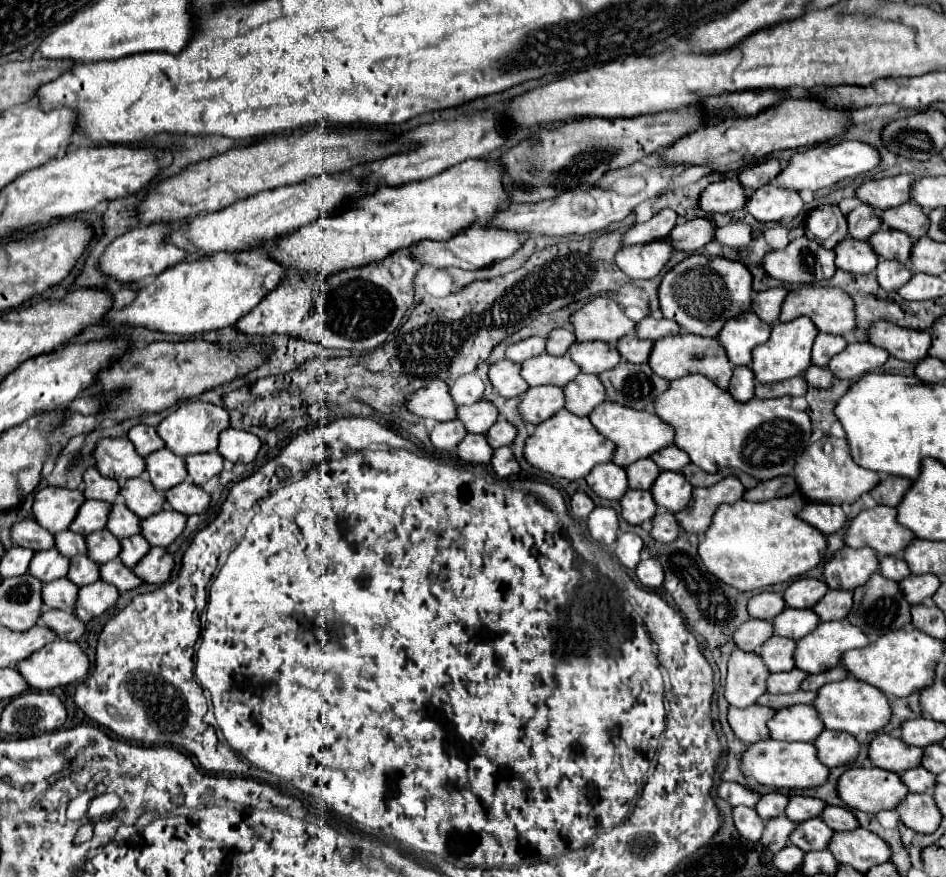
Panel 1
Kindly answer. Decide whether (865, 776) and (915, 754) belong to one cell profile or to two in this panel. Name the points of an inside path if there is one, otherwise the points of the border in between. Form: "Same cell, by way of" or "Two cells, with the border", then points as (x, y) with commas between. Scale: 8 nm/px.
Two cells, with the border (871, 765), (875, 767), (880, 767), (881, 769), (885, 769), (885, 771), (892, 771), (893, 773), (900, 774)

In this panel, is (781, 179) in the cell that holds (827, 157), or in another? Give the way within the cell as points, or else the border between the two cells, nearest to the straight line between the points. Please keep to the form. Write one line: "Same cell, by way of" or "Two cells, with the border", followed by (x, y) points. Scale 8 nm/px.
Same cell, by way of (808, 176)

